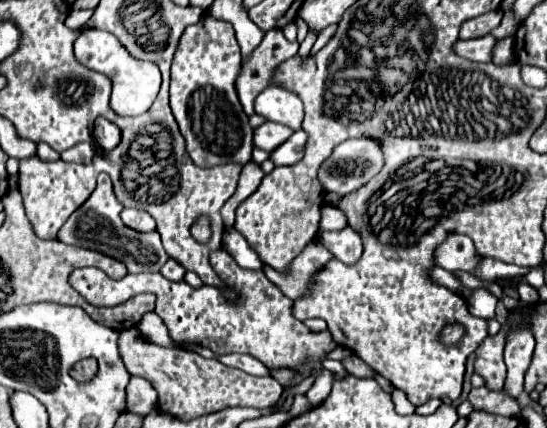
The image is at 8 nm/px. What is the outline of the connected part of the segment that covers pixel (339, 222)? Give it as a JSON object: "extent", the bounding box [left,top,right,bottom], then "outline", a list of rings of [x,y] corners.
{"extent":[321,205,347,231],"outline":[[[323,205],[323,217],[321,217],[321,231],[339,231],[347,225],[347,219],[338,207]]]}

